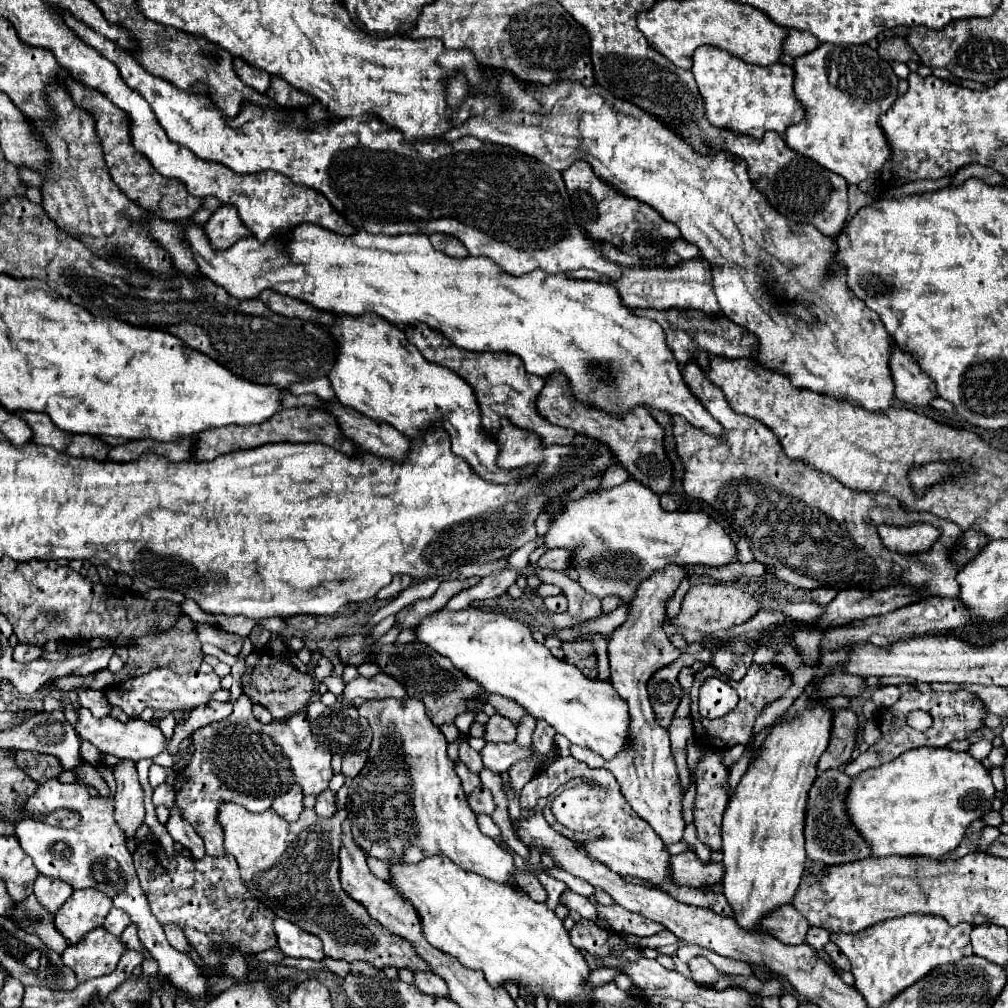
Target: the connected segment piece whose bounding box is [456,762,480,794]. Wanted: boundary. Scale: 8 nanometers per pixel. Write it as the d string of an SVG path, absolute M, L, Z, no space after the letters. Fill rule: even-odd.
M462 762L456 764L456 774L458 774L460 780L462 780L462 790L464 790L464 794L472 794L472 790L480 784L480 778L478 778L476 774L472 774Z

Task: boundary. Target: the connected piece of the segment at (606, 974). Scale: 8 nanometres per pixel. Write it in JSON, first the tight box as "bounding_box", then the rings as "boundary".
{"bounding_box":[588,968,620,990],"boundary":[[[596,968],[596,970],[592,970],[588,990],[590,990],[590,988],[596,988],[596,986],[602,986],[602,984],[612,982],[612,978],[614,978],[618,972],[620,972],[620,970],[614,970],[614,968]]]}

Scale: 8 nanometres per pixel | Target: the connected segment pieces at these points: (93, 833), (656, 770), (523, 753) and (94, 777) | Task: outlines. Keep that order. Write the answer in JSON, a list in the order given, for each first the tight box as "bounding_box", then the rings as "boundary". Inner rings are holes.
[{"bounding_box":[16,778,210,1000],"boundary":[[[52,778],[44,782],[38,792],[28,800],[26,804],[26,818],[16,824],[16,838],[20,840],[20,846],[26,854],[32,856],[34,866],[38,868],[40,874],[58,878],[68,882],[72,888],[96,888],[104,892],[106,896],[112,898],[114,908],[122,910],[128,914],[130,922],[138,928],[138,938],[146,946],[146,950],[152,954],[152,958],[158,960],[160,964],[160,974],[166,974],[170,978],[170,984],[178,990],[188,994],[190,1000],[206,998],[210,992],[210,982],[208,978],[202,976],[200,968],[186,956],[180,954],[178,950],[172,950],[168,946],[168,940],[164,936],[162,924],[156,920],[156,916],[150,912],[148,900],[144,890],[140,888],[132,856],[126,850],[126,838],[120,832],[120,826],[114,822],[114,800],[112,798],[102,798],[102,796],[92,796],[90,786],[86,784],[62,784],[58,778]],[[56,808],[70,808],[80,814],[80,824],[72,830],[48,826],[34,822],[30,816],[32,814],[50,814]]]},{"bounding_box":[572,566,686,846],"boundary":[[[668,566],[668,570],[662,570],[660,574],[652,574],[648,582],[640,584],[640,590],[636,590],[636,598],[632,598],[628,618],[622,626],[618,626],[610,634],[608,642],[608,662],[610,662],[610,682],[618,696],[628,704],[630,714],[630,726],[628,726],[628,746],[620,750],[620,754],[612,760],[600,758],[600,754],[592,754],[592,750],[584,750],[582,746],[572,746],[572,756],[580,762],[586,762],[590,768],[606,768],[610,770],[632,806],[632,810],[646,820],[654,832],[662,838],[666,846],[680,842],[684,834],[684,820],[682,820],[682,794],[680,794],[680,782],[674,758],[670,754],[670,738],[668,730],[664,730],[660,724],[656,724],[656,716],[648,698],[648,678],[672,664],[682,650],[672,646],[664,632],[664,620],[666,620],[666,606],[668,600],[678,590],[682,578],[686,576],[686,568],[682,566]]]},{"bounding_box":[482,742,534,772],"boundary":[[[500,742],[500,744],[486,744],[482,754],[482,762],[486,768],[490,768],[492,772],[508,772],[516,762],[528,760],[534,756],[534,748],[520,748],[518,742]]]},{"bounding_box":[75,762,110,797],"boundary":[[[81,762],[75,767],[75,771],[77,772],[76,781],[95,787],[103,797],[109,796],[110,789],[108,782],[104,781],[102,774],[98,774],[98,772],[92,768],[92,764]]]}]

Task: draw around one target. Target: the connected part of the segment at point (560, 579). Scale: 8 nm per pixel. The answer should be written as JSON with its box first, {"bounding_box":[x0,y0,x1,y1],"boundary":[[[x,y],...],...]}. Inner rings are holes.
{"bounding_box":[522,564,602,622],"boundary":[[[530,564],[522,570],[522,576],[538,576],[542,582],[548,584],[556,584],[564,590],[566,598],[568,598],[568,614],[576,620],[576,622],[584,622],[588,618],[598,618],[602,616],[602,604],[600,598],[596,598],[594,594],[588,594],[578,582],[570,580],[564,572],[556,572],[556,570],[534,570]]]}

